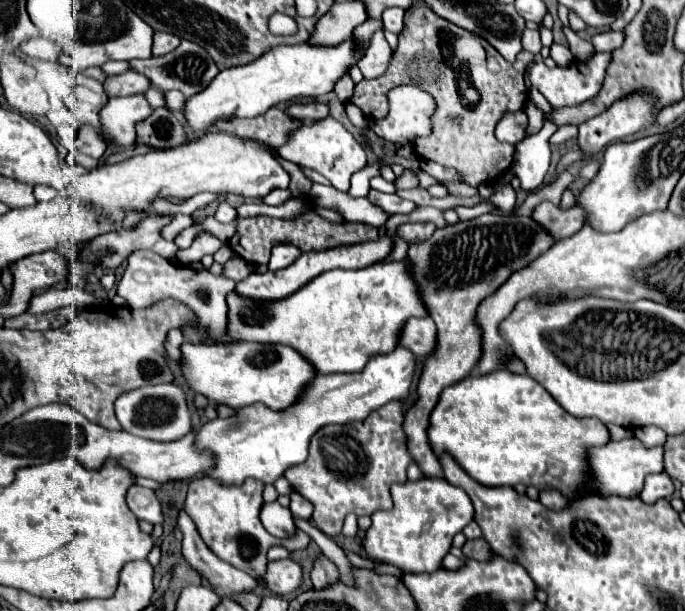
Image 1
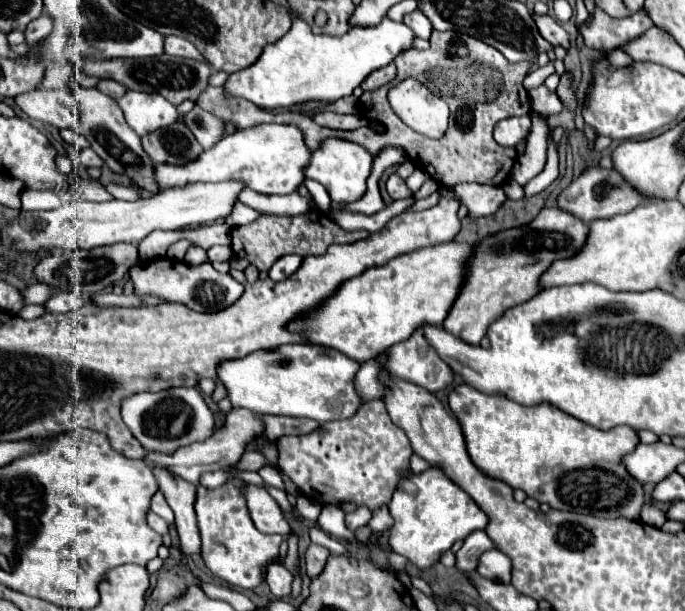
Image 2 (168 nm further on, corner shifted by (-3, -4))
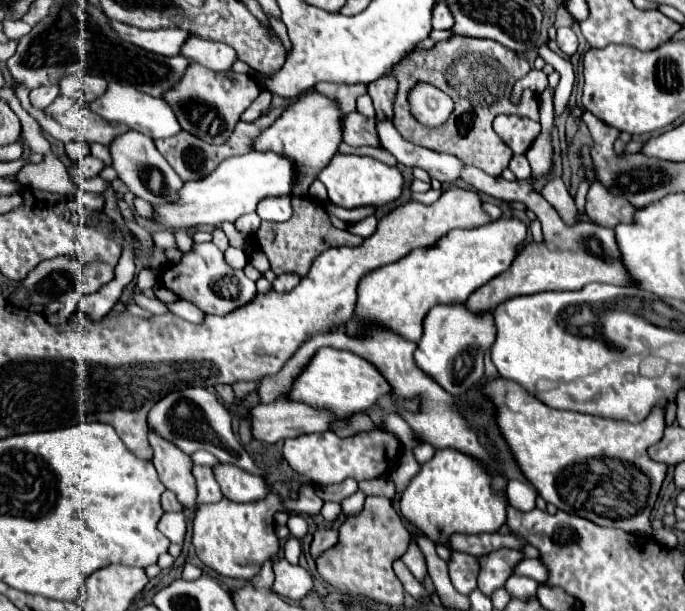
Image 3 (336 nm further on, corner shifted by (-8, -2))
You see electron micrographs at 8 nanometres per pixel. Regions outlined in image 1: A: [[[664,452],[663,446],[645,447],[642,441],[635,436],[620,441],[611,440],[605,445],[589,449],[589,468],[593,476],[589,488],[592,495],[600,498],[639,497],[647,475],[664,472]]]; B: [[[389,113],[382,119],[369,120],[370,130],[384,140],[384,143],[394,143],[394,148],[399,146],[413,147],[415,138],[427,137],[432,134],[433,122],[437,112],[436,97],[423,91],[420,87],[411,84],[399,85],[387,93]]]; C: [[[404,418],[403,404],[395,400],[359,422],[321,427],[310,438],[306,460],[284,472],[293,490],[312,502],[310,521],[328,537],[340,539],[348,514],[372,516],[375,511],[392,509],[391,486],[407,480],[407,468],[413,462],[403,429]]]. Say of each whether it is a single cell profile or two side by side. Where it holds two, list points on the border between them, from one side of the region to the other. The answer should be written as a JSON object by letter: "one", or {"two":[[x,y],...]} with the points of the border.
{"A":"one","B":"one","C":"one"}

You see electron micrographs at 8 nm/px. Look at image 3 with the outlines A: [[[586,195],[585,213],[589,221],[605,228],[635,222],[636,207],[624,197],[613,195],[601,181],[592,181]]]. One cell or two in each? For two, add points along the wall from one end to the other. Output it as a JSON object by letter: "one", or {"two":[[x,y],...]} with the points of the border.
{"A":"one"}

